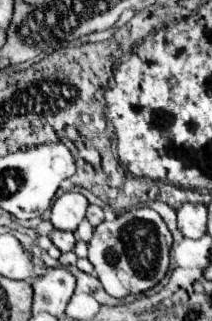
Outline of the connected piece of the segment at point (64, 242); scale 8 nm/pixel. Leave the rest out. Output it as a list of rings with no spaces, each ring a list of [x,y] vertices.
[[[52,229],[50,239],[60,251],[72,251],[74,243],[76,243],[76,239],[74,239],[74,235],[70,231],[58,231],[58,229]]]

